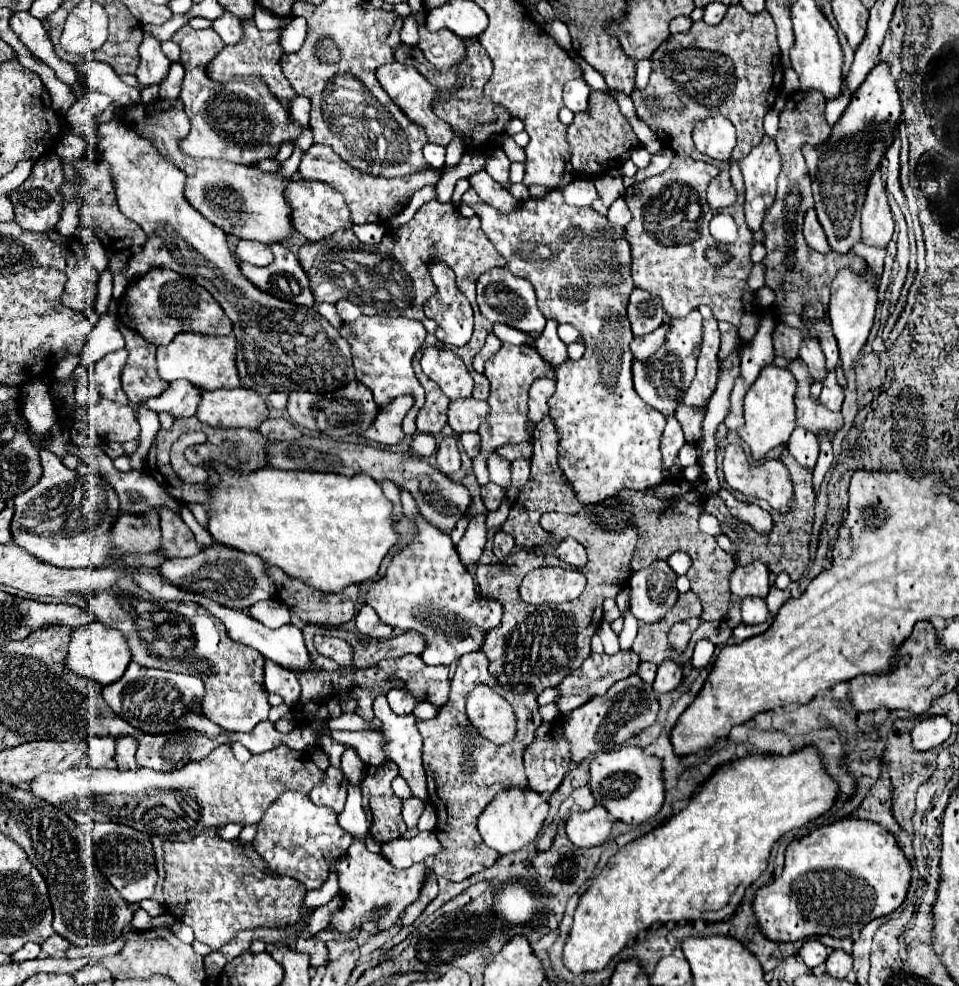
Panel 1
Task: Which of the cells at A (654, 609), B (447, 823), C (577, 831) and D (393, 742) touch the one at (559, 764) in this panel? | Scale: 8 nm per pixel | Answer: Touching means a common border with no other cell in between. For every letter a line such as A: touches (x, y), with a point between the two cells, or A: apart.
A: apart
B: touches (523, 753)
C: apart
D: apart

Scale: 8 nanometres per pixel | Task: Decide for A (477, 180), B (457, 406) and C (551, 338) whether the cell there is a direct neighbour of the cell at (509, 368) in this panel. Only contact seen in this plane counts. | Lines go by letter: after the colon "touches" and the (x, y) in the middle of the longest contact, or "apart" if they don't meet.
A: apart
B: touches (486, 414)
C: touches (543, 357)

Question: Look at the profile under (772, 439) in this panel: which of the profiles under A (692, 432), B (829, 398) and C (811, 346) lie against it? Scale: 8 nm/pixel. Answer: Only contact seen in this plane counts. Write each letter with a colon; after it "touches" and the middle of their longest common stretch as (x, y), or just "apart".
A: apart
B: apart
C: apart

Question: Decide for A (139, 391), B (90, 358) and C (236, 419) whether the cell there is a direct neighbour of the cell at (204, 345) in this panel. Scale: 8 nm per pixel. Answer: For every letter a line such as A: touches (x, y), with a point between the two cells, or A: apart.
A: touches (157, 367)
B: apart
C: touches (222, 388)

